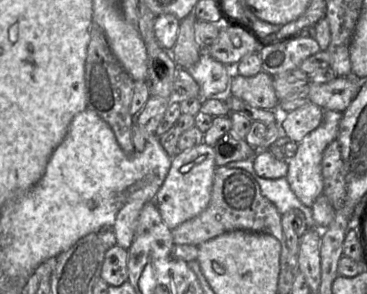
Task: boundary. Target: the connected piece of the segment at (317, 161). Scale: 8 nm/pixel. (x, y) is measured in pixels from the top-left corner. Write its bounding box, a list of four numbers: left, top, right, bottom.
[284,111,343,207]

